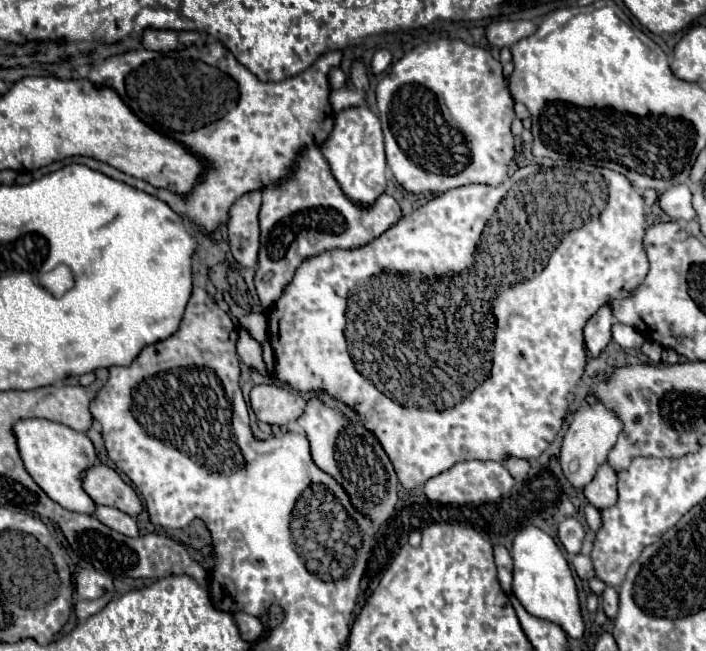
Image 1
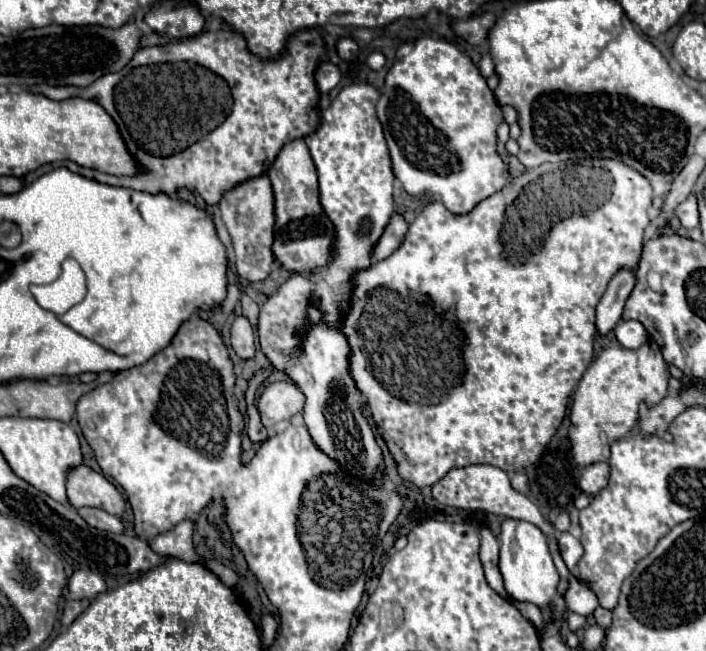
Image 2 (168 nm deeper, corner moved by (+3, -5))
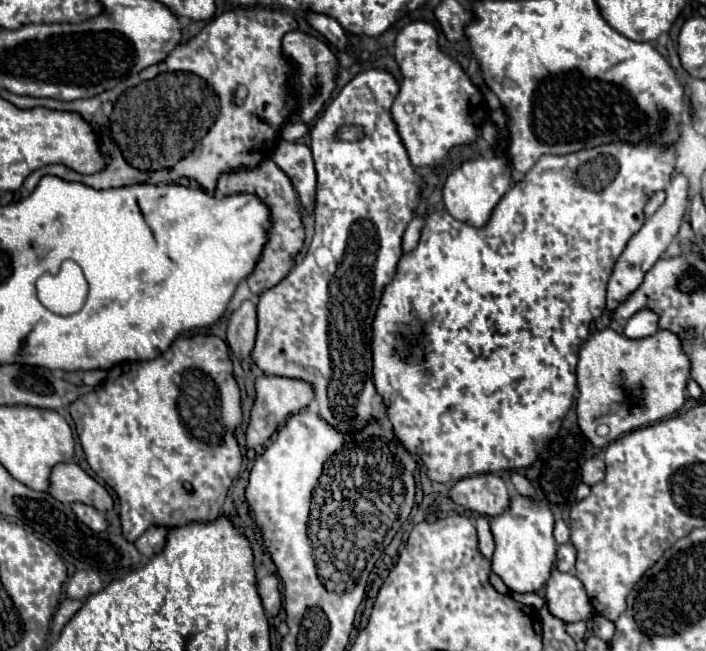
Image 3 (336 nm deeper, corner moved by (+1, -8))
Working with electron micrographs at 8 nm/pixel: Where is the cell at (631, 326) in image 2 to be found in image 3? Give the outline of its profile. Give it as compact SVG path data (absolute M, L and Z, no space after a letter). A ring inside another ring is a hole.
M648 309L638 311L634 317L628 319L624 327L624 335L628 339L644 339L648 335L654 335L656 331L658 331L658 317Z

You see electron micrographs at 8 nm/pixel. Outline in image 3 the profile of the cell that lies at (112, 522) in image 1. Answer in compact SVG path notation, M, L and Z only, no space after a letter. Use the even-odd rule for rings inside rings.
M74 503L74 505L72 505L72 511L74 511L76 517L78 517L84 525L88 525L92 531L106 531L106 529L108 529L106 517L104 517L100 511L96 511L94 507L82 505L82 503Z

